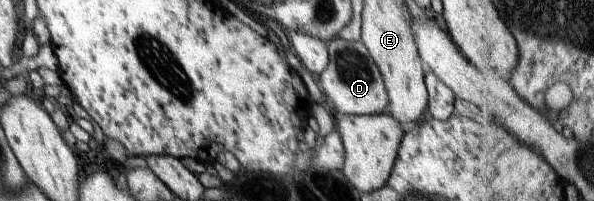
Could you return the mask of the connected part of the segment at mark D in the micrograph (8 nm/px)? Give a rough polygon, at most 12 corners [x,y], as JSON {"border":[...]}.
{"border":[[332,38],[322,93],[338,117],[384,113],[389,95],[362,40]]}

